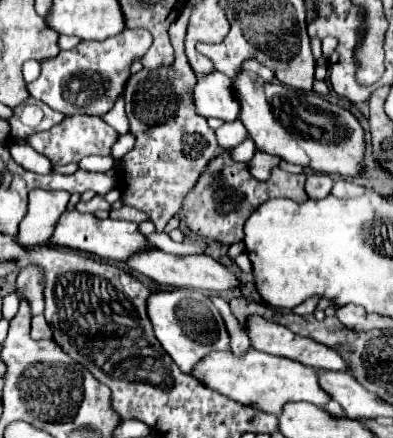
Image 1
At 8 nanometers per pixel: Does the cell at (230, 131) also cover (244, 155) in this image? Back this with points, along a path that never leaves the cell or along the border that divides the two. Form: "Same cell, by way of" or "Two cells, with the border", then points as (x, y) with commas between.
Two cells, with the border (228, 150), (238, 146), (240, 143), (246, 140), (248, 136)

